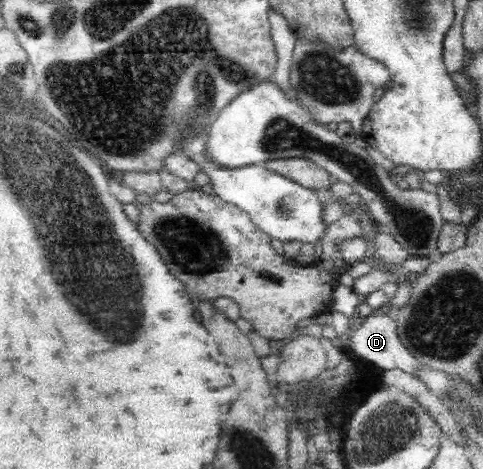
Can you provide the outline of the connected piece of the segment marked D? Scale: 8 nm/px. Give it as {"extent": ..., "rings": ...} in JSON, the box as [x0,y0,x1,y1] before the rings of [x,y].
{"extent":[346,311,425,384],"rings":[[[373,311],[373,314],[363,320],[361,327],[348,333],[346,345],[350,347],[352,354],[356,354],[356,356],[365,363],[370,363],[374,368],[379,368],[379,370],[383,371],[397,369],[411,375],[411,377],[419,378],[419,381],[424,384],[417,372],[421,368],[425,368],[425,366],[420,364],[400,341],[395,314],[377,314],[376,311]]]}

